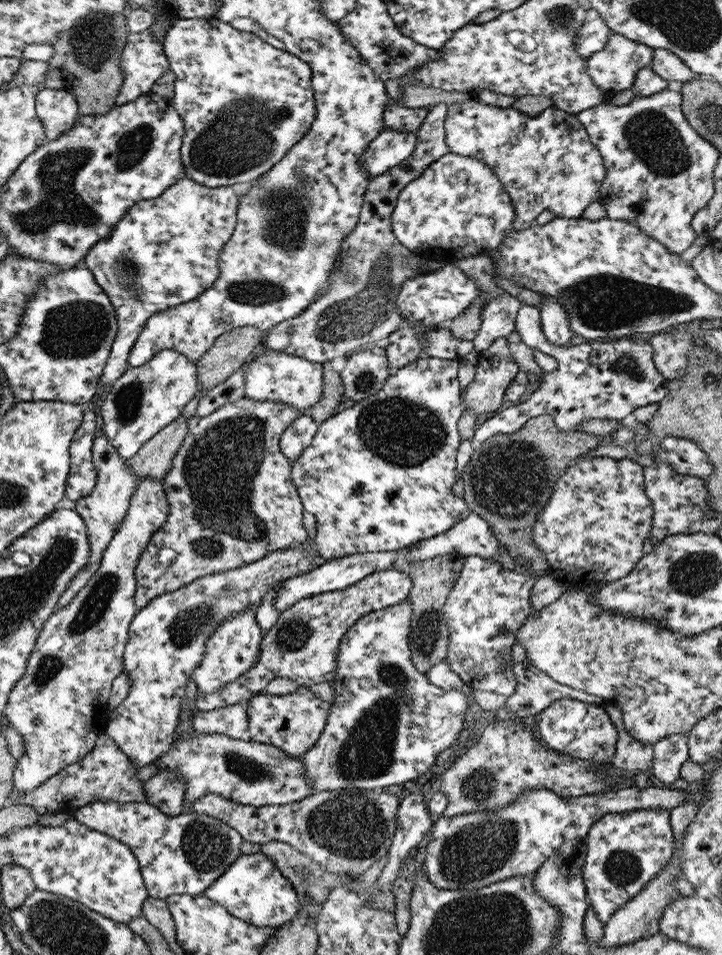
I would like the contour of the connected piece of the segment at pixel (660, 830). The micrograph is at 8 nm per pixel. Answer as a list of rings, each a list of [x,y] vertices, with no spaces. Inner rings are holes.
[[[636,810],[634,812],[609,813],[590,826],[585,835],[587,838],[586,862],[582,868],[587,903],[592,906],[595,918],[606,925],[610,918],[622,908],[633,896],[644,889],[646,884],[654,878],[658,872],[666,868],[666,864],[672,860],[675,854],[675,837],[670,820],[671,810]]]

